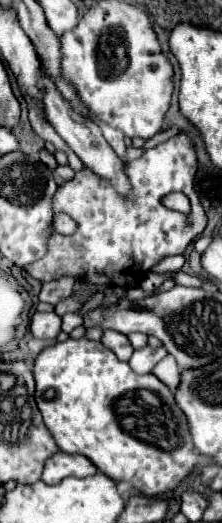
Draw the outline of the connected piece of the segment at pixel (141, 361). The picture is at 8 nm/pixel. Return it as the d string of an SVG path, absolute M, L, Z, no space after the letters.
M144 346L140 350L134 350L132 358L130 358L130 368L136 372L136 374L148 374L152 372L152 368L166 356L166 350L160 346L160 348L152 348L152 346Z

